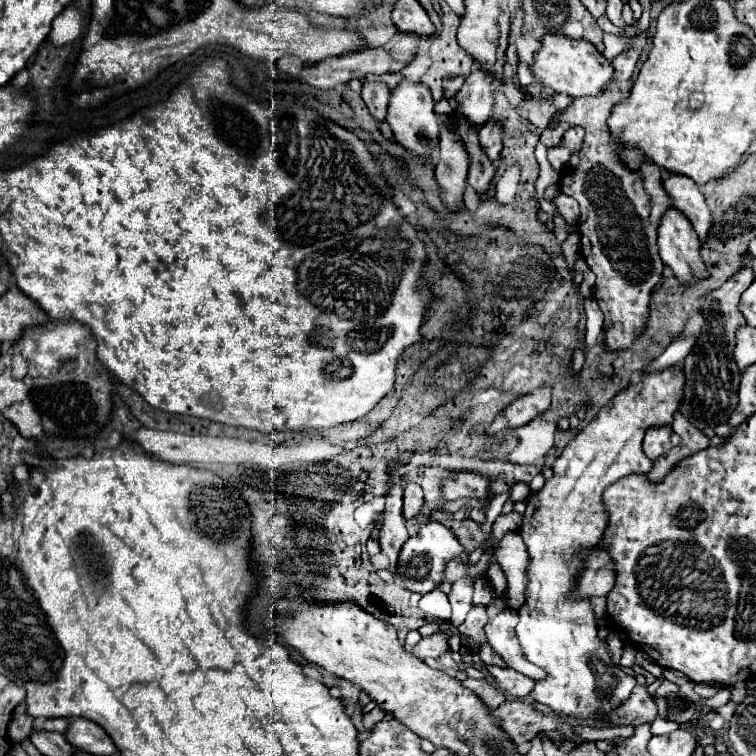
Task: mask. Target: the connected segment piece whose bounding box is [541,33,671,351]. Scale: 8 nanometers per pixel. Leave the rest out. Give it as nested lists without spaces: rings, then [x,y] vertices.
[[[647,33],[635,35],[633,47],[613,59],[615,77],[605,93],[571,101],[571,105],[557,115],[555,125],[549,125],[541,133],[541,143],[553,147],[571,125],[581,125],[587,131],[581,151],[571,157],[569,167],[561,173],[559,187],[581,205],[581,255],[597,275],[593,295],[605,315],[605,345],[611,351],[629,347],[645,329],[649,297],[663,275],[663,261],[657,253],[657,225],[671,205],[671,199],[661,185],[661,169],[655,165],[641,165],[641,173],[629,173],[629,169],[617,161],[617,145],[613,145],[607,125],[613,105],[619,105],[629,97],[633,69],[645,43]]]

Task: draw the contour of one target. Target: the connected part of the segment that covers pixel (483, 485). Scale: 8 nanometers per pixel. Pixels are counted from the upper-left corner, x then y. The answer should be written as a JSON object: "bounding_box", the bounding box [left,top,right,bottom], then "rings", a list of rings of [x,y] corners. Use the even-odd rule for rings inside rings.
{"bounding_box":[443,473,487,501],"rings":[[[459,473],[451,479],[445,479],[443,483],[443,499],[453,501],[461,497],[477,497],[487,499],[487,477],[481,477],[477,473]]]}

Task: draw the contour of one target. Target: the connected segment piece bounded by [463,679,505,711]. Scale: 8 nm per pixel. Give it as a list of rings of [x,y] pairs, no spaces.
[[[467,679],[467,681],[463,681],[463,685],[467,685],[467,687],[471,687],[477,695],[479,695],[479,699],[493,711],[493,709],[497,709],[503,701],[505,701],[505,695],[501,693],[501,691],[497,691],[495,687],[491,687],[487,681],[483,681],[483,683],[477,683],[477,681],[473,681],[473,679]]]

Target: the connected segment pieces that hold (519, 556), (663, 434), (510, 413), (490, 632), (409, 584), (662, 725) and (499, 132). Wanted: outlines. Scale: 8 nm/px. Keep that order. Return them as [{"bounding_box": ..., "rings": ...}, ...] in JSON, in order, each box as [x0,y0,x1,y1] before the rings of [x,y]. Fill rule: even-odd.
[{"bounding_box":[491,533,529,609],"rings":[[[507,533],[503,541],[497,545],[497,551],[491,561],[497,561],[507,577],[507,593],[509,593],[509,607],[519,609],[525,603],[525,589],[527,589],[527,565],[529,553],[519,533]]]},{"bounding_box":[643,425,673,461],"rings":[[[667,425],[667,427],[653,427],[653,429],[645,431],[645,439],[643,439],[645,455],[653,461],[659,455],[667,453],[671,449],[671,435],[673,435],[671,425]]]},{"bounding_box":[503,385,551,429],"rings":[[[549,385],[519,397],[503,411],[503,415],[507,419],[507,427],[519,429],[519,427],[527,425],[535,417],[541,417],[541,413],[545,413],[549,409],[549,405],[551,405],[551,387]]]},{"bounding_box":[485,609,545,681],"rings":[[[505,609],[505,615],[501,615],[501,619],[489,621],[485,625],[485,635],[487,635],[487,641],[491,643],[491,647],[505,659],[505,663],[511,669],[515,669],[535,681],[545,677],[545,671],[531,665],[521,653],[519,641],[515,637],[515,611]],[[507,615],[509,615],[509,619],[507,619]]]},{"bounding_box":[397,521,469,595],"rings":[[[433,521],[433,523],[427,523],[417,535],[413,535],[405,541],[401,555],[399,555],[397,575],[403,579],[403,583],[409,591],[425,595],[443,583],[445,567],[453,559],[461,561],[463,565],[469,565],[469,551],[465,551],[465,547],[461,545],[461,541],[457,539],[457,535],[453,533],[451,527],[445,527],[443,523]]]},{"bounding_box":[651,715,680,735],"rings":[[[658,715],[655,721],[651,723],[651,732],[653,735],[669,734],[677,730],[679,727],[680,724],[677,722],[665,720]]]},{"bounding_box":[479,119,503,163],"rings":[[[491,119],[487,121],[487,125],[481,125],[479,129],[479,141],[481,141],[481,147],[485,149],[485,153],[489,155],[489,159],[493,163],[499,161],[499,155],[501,155],[501,149],[503,149],[503,125],[499,119]]]}]

